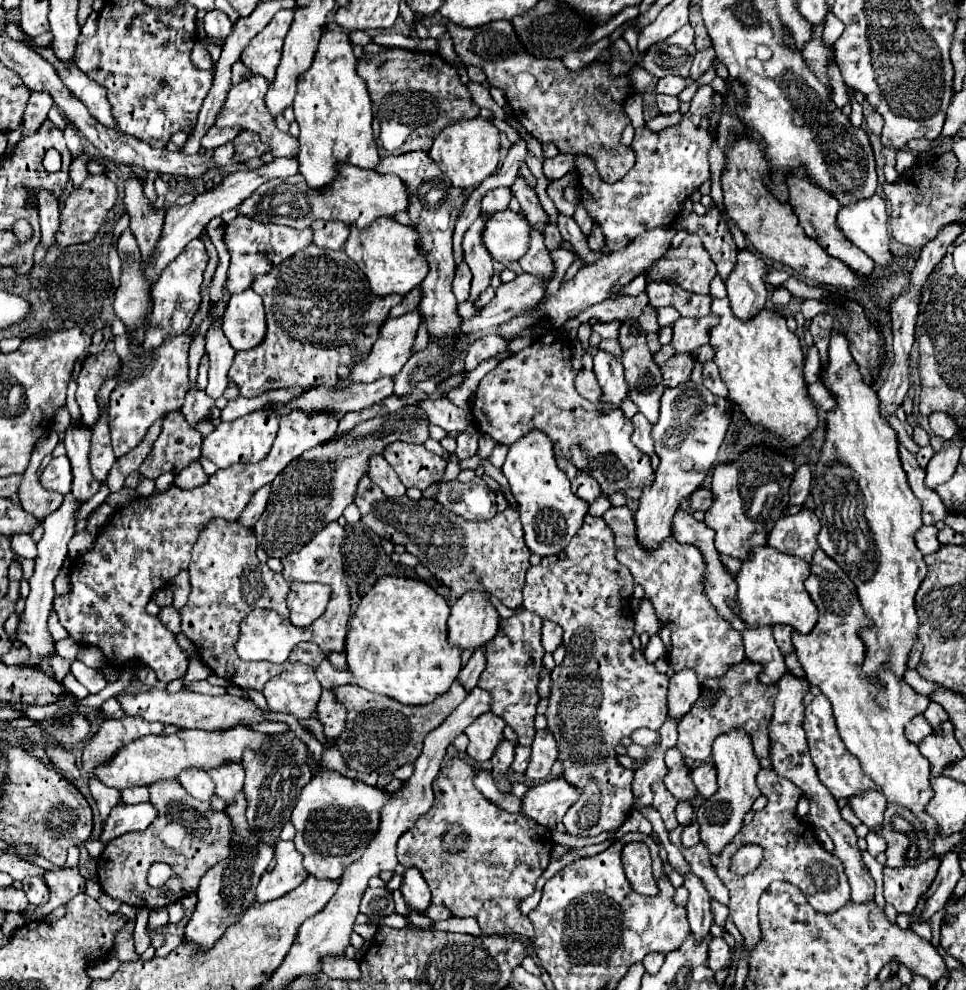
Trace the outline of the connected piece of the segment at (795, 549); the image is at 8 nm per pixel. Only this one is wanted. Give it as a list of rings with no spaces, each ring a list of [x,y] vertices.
[[[802,506],[802,510],[794,516],[778,518],[772,532],[768,534],[766,544],[780,552],[788,552],[792,556],[810,562],[814,548],[818,548],[816,542],[818,528],[820,528],[820,520],[814,514],[814,510]]]

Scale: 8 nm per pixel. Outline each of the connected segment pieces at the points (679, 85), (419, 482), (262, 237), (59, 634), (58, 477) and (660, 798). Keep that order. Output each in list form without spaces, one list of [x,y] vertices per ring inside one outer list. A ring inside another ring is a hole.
[[[666,76],[666,78],[660,78],[658,84],[656,84],[656,92],[660,94],[670,94],[670,96],[678,96],[682,90],[684,90],[684,78],[678,78],[678,76]]]
[[[394,442],[384,450],[384,458],[396,470],[406,488],[426,490],[430,484],[440,482],[446,470],[446,460],[426,450],[422,444]]]
[[[238,214],[230,224],[224,228],[224,240],[230,250],[230,270],[228,270],[228,290],[232,292],[242,292],[250,288],[252,280],[258,274],[270,272],[274,266],[278,266],[282,260],[294,256],[298,250],[304,250],[308,244],[312,244],[312,228],[306,230],[296,230],[288,226],[278,226],[278,224],[262,224],[258,220],[250,220],[242,214]]]
[[[52,610],[52,612],[50,612],[50,618],[48,618],[48,630],[50,630],[50,634],[52,634],[52,638],[54,638],[56,642],[68,636],[68,632],[66,632],[66,630],[62,628],[62,624],[58,622],[58,616],[56,616],[56,610]]]
[[[52,458],[50,464],[46,466],[42,478],[42,486],[46,490],[54,490],[60,494],[68,494],[72,486],[72,468],[68,458]]]
[[[654,782],[652,784],[652,792],[654,792],[654,808],[660,812],[662,820],[664,820],[664,826],[666,830],[674,830],[678,826],[678,820],[674,816],[674,808],[678,804],[678,800],[674,800],[674,796],[666,790],[664,782]]]

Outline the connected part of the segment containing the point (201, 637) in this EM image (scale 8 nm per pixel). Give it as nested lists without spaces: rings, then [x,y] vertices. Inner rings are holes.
[[[212,518],[200,532],[194,548],[190,572],[190,596],[186,606],[180,610],[182,632],[194,642],[200,658],[222,678],[240,686],[262,690],[264,684],[284,670],[290,662],[304,662],[312,668],[324,660],[322,650],[316,644],[296,644],[284,664],[270,662],[244,662],[236,654],[240,622],[254,610],[266,608],[276,610],[284,620],[288,620],[286,592],[288,582],[282,574],[272,572],[266,564],[260,564],[256,558],[256,536],[250,528],[240,522],[228,522],[224,518]]]

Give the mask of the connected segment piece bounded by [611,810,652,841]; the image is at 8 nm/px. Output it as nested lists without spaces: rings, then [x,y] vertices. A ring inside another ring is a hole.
[[[632,810],[628,820],[624,822],[624,826],[616,832],[611,839],[620,840],[625,834],[629,832],[644,832],[644,834],[652,834],[652,824],[638,812]]]

